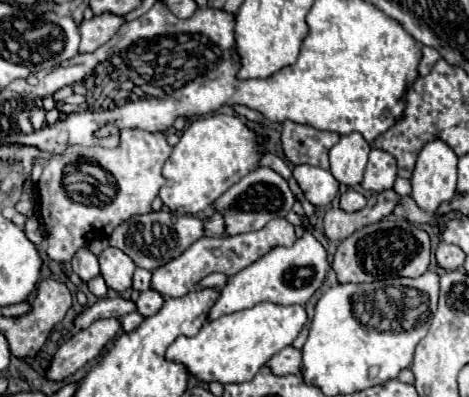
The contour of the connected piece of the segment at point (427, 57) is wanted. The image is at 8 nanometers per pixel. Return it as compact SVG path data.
M421 45L421 61L419 61L419 67L417 67L419 75L425 77L439 59L441 59L441 55L439 55L435 49L431 49L431 47L427 47L427 45Z

